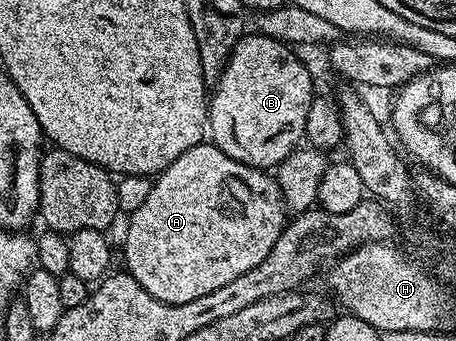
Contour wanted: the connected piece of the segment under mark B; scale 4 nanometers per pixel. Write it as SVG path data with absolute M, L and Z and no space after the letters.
M261 34L243 35L226 63L226 69L218 83L213 85L212 95L208 100L208 136L219 148L228 154L228 158L236 158L236 162L244 162L253 168L263 170L277 169L288 154L303 143L308 122L308 106L316 95L314 80L310 72L298 61L298 56L289 44L281 44Z

